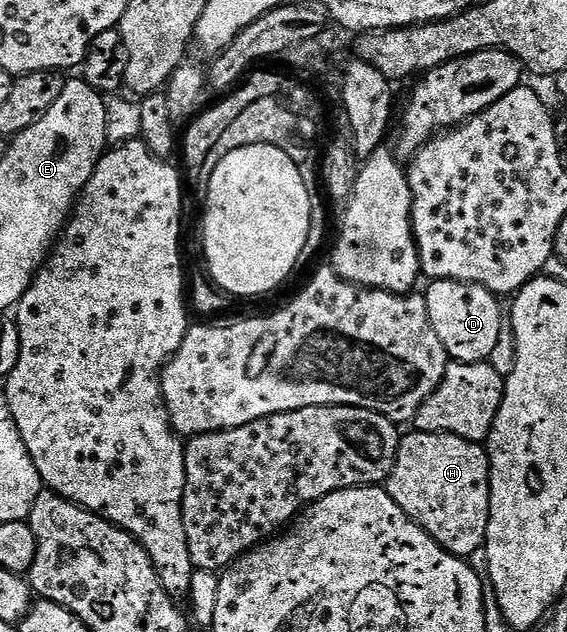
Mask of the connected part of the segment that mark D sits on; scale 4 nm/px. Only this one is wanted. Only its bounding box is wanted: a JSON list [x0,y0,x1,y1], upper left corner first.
[423,280,502,364]

